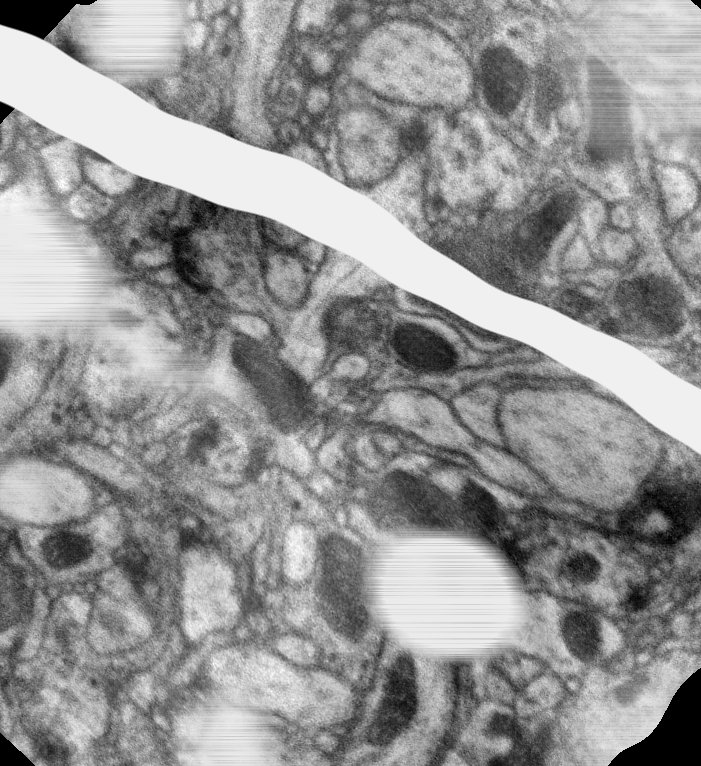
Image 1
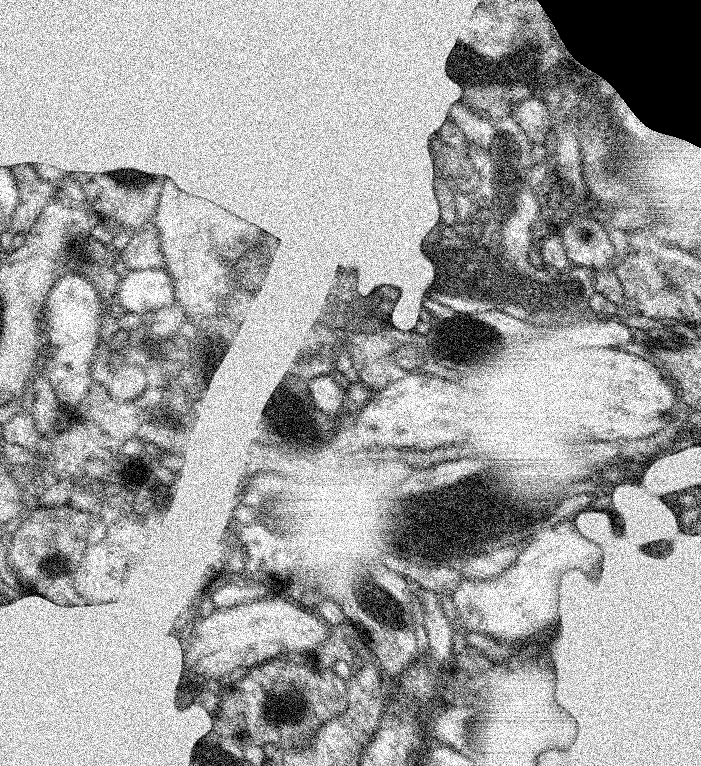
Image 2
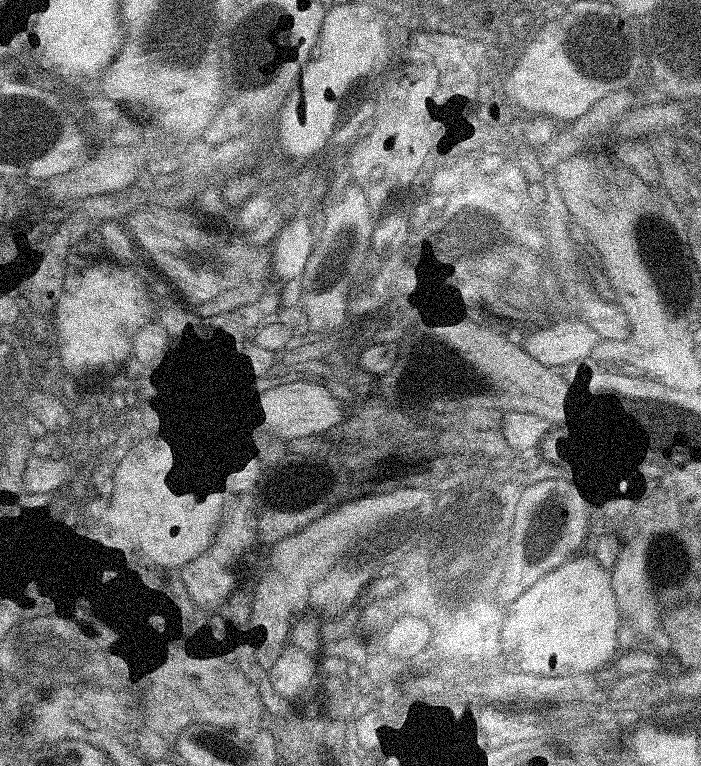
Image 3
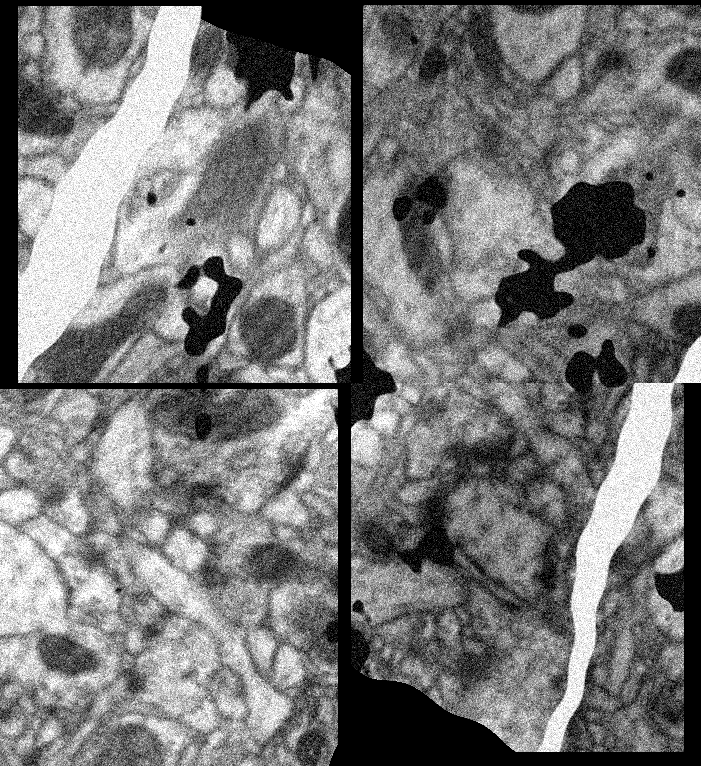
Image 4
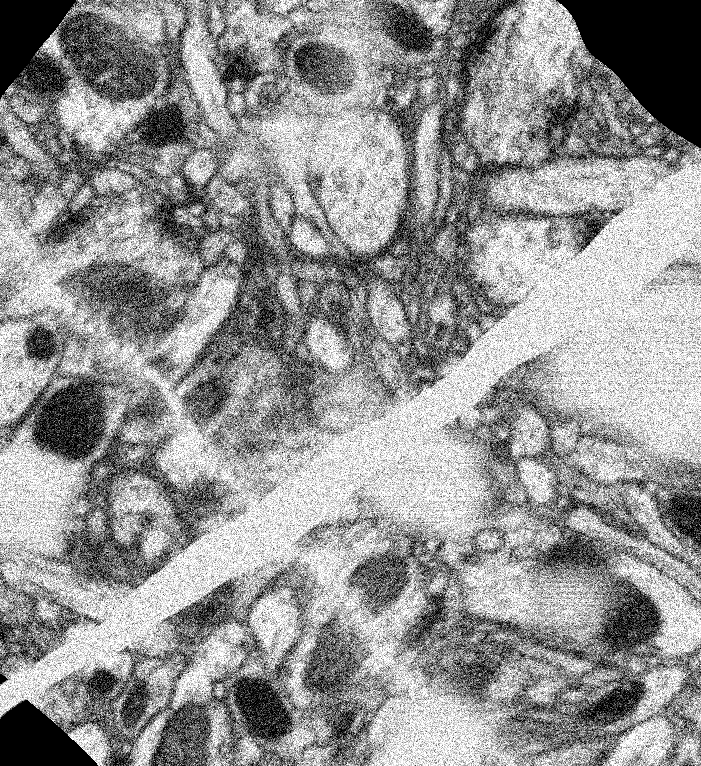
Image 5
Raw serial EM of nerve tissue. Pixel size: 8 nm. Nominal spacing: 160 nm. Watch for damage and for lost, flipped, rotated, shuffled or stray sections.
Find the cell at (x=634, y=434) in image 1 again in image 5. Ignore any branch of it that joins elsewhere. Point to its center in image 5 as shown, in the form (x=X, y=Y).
(x=357, y=178)

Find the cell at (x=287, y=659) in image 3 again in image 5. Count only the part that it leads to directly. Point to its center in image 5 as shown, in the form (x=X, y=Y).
(x=200, y=166)

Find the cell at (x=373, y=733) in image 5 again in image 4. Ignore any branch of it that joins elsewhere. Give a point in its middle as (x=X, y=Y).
(x=562, y=89)

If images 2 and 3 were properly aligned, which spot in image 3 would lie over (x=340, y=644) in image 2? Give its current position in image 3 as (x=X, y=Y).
(x=231, y=177)

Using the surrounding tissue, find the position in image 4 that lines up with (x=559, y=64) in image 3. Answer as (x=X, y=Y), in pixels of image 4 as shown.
(x=521, y=34)

